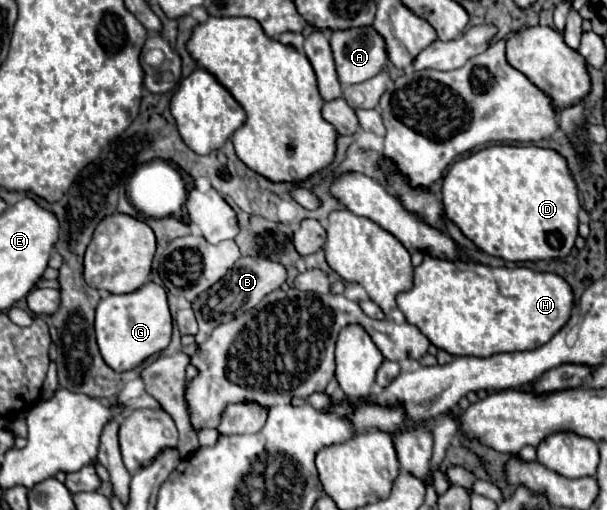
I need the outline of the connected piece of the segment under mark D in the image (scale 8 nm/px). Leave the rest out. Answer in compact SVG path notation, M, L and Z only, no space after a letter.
M488 146L458 160L444 176L442 202L446 216L486 254L512 262L524 260L552 260L566 258L574 248L578 236L578 214L582 204L578 200L576 182L568 170L562 154L540 146Z

